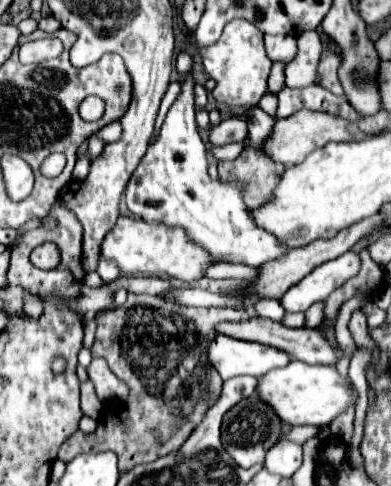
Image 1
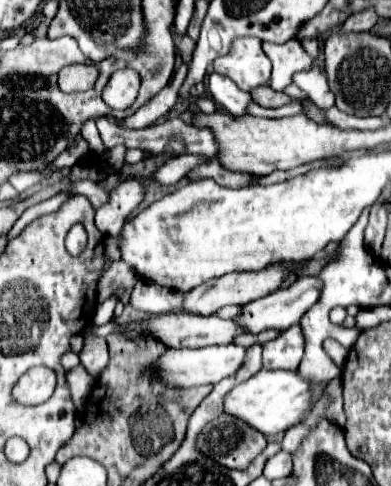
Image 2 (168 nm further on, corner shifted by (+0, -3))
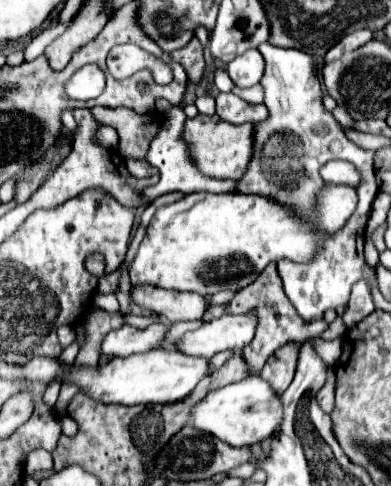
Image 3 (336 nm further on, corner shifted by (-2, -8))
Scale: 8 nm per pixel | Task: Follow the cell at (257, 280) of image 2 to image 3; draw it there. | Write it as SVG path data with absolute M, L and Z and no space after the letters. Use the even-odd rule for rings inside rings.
M155 286L133 288L133 300L151 310L153 314L171 322L197 320L211 306L211 302L201 294L163 290Z

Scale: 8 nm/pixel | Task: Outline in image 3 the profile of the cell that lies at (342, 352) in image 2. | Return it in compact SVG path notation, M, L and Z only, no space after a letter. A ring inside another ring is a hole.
M337 317L335 321L329 324L328 328L323 332L321 337L323 340L333 340L337 336L341 336L346 331L346 326L341 317Z

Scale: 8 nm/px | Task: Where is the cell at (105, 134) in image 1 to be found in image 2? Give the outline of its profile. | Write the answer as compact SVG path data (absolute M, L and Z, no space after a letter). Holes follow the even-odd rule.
M177 61L177 63L179 63L179 69L177 69L173 81L169 83L169 87L165 87L159 95L155 95L149 103L145 103L135 115L123 119L123 125L121 125L121 127L125 127L125 129L141 129L141 127L149 127L149 125L157 123L163 115L169 113L169 109L171 109L171 107L175 105L175 101L177 101L179 87L183 85L183 79L185 79L185 77L183 77L185 67L183 67L181 61Z

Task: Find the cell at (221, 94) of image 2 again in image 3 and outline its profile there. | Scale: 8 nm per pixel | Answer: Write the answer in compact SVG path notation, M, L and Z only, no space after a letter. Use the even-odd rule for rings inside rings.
M217 70L215 72L215 86L219 88L219 92L231 92L233 88L235 88L235 84L233 84L233 80L227 76L227 72L225 70Z

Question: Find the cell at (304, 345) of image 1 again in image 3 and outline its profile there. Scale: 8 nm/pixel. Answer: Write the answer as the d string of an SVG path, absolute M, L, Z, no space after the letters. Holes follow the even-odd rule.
M155 322L145 330L133 328L133 326L121 326L117 330L111 330L103 344L101 344L101 354L111 354L111 356L131 356L137 352L149 352L155 348L169 348L167 332L169 332L169 322Z

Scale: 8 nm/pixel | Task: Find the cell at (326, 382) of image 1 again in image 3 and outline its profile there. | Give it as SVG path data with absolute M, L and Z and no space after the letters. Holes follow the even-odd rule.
M249 376L241 382L227 384L225 388L211 390L193 410L191 422L195 428L205 430L231 446L253 446L267 438L273 438L283 422L281 396L261 376Z

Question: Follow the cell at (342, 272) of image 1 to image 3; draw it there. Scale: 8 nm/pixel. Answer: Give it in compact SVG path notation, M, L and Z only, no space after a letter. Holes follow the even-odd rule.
M225 314L217 320L205 322L199 330L187 332L179 342L179 352L189 356L205 356L211 358L223 350L241 350L255 336L255 328L259 324L257 314Z

